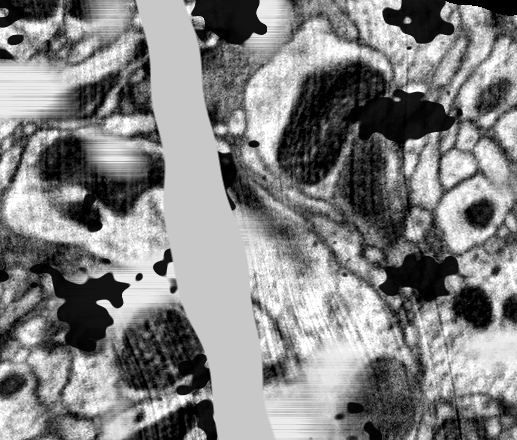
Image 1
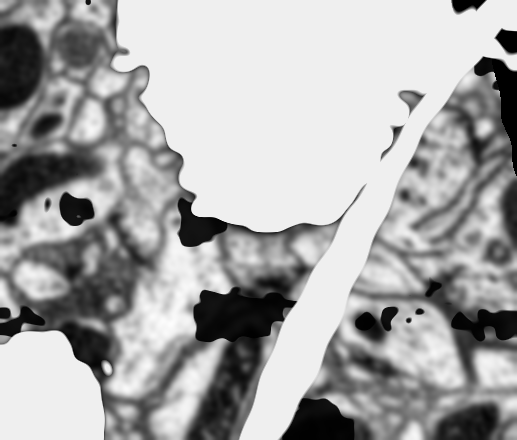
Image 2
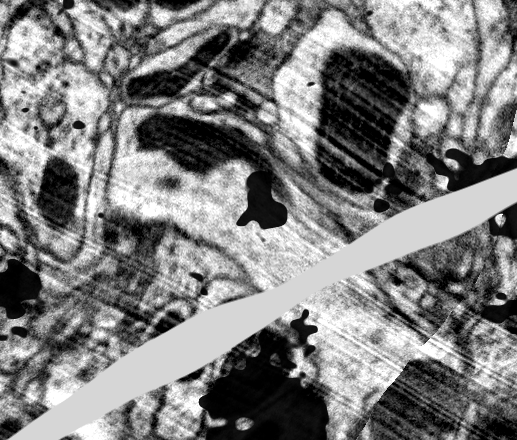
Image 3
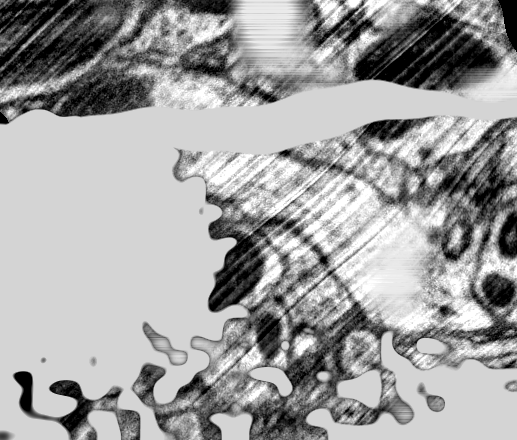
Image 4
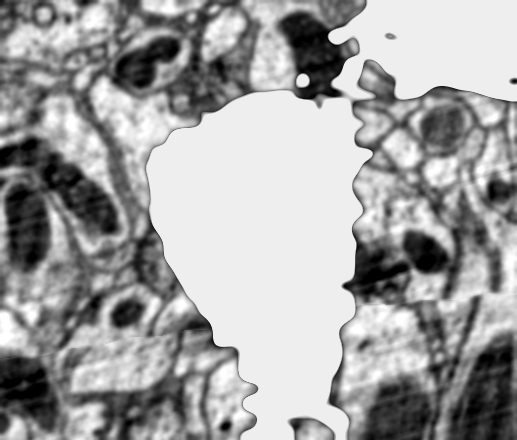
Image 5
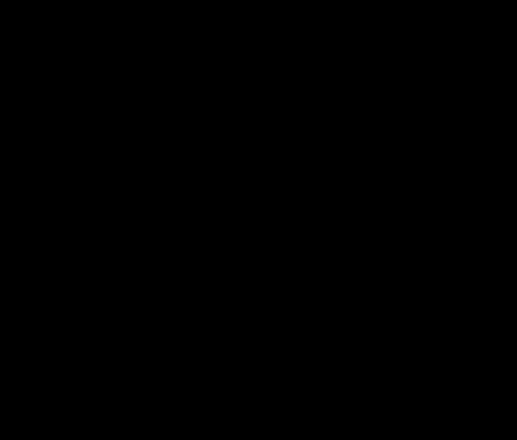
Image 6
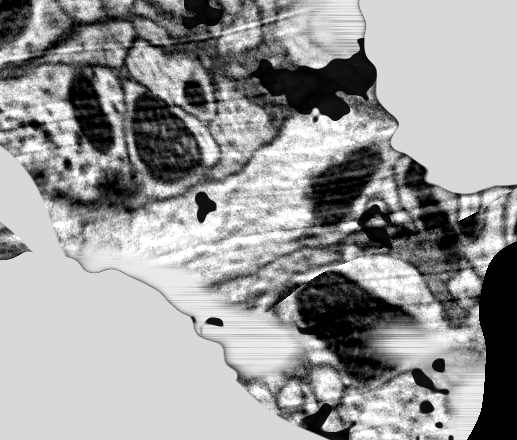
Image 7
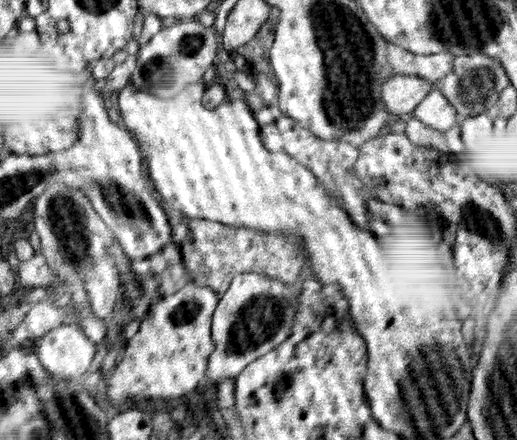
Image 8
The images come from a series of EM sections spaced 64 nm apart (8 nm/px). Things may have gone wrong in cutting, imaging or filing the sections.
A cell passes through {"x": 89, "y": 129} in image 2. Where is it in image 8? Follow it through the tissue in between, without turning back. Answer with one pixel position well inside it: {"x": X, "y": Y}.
{"x": 402, "y": 95}

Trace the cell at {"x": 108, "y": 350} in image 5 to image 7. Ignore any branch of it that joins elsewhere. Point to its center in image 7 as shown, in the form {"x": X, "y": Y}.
{"x": 179, "y": 81}

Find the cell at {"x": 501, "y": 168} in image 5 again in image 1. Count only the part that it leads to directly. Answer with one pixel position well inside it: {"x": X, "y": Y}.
{"x": 470, "y": 214}

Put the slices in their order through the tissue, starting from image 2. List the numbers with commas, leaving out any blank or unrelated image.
2, 5, 8, 4, 7, 3, 1

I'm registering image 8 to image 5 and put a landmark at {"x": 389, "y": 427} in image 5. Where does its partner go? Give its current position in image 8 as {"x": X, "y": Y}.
{"x": 427, "y": 402}

